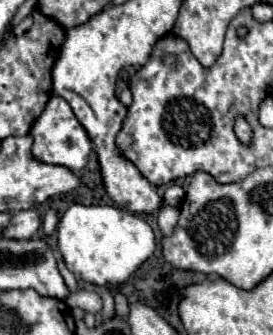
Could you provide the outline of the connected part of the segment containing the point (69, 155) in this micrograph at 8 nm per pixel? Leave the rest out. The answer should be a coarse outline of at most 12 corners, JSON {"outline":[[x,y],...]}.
{"outline":[[58,95],[34,121],[32,155],[80,171],[92,143]]}

